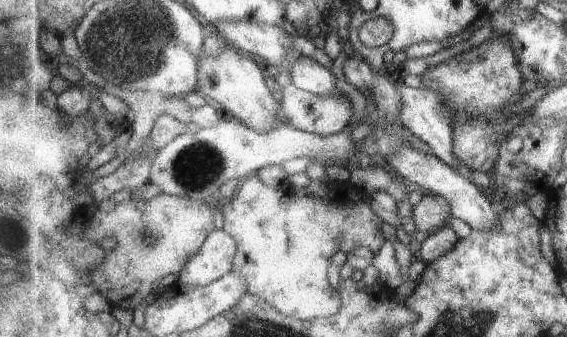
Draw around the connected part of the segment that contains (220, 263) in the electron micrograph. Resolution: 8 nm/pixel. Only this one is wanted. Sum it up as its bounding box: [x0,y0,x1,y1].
[179,231,235,286]

